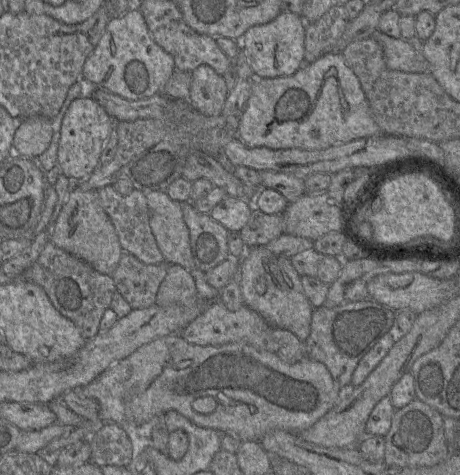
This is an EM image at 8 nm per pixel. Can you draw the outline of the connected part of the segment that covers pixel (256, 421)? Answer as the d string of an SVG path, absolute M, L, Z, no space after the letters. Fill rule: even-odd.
M171 334L155 339L115 362L90 384L82 387L79 393L97 401L100 407L99 420L116 423L121 427L141 426L157 416L175 410L197 426L232 434L242 441L259 441L272 430L298 434L308 429L334 407L340 398L340 387L323 363L309 357L296 363L287 363L276 354L245 342L199 346L187 342L180 334ZM207 396L216 400L216 409L210 414L196 412L194 402Z

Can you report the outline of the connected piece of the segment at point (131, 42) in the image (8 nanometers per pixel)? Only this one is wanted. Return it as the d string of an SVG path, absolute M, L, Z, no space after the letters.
M129 10L121 17L110 18L98 44L83 65L82 78L88 85L106 89L127 100L140 100L160 94L174 70L173 57L153 40L142 13Z

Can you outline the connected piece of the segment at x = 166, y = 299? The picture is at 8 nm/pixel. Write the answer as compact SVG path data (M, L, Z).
M169 264L156 296L156 304L163 307L173 304L193 306L198 297L192 273L180 265Z

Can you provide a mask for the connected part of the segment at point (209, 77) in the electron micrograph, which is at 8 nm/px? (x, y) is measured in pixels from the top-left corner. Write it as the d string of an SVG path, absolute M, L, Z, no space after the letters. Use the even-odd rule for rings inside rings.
M206 64L191 72L190 103L205 116L218 116L228 95L223 77Z

